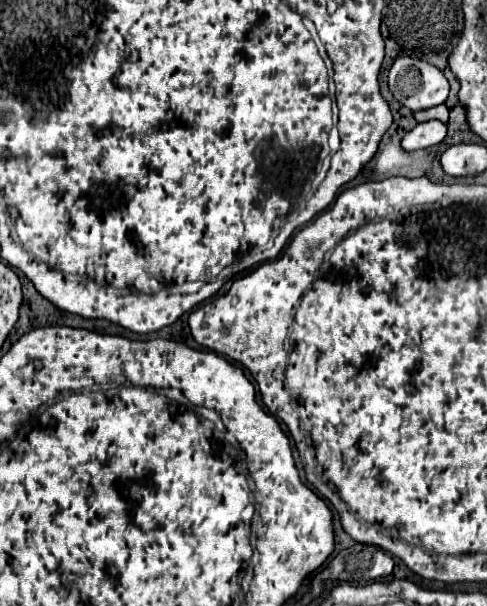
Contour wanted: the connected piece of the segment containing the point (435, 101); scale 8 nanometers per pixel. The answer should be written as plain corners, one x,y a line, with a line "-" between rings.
404,56
392,64
388,86
392,96
412,112
444,104
450,90
446,76
436,66
412,56

